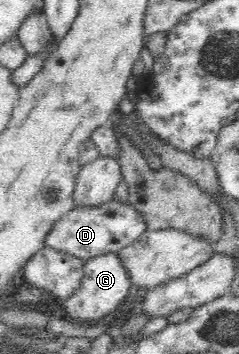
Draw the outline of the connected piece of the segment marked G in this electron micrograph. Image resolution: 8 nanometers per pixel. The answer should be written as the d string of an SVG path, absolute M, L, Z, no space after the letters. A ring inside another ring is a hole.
M116 252L91 257L85 262L83 270L84 277L80 289L72 297L61 302L62 317L73 323L92 323L92 321L106 319L108 315L116 312L126 299L131 286L130 276Z

